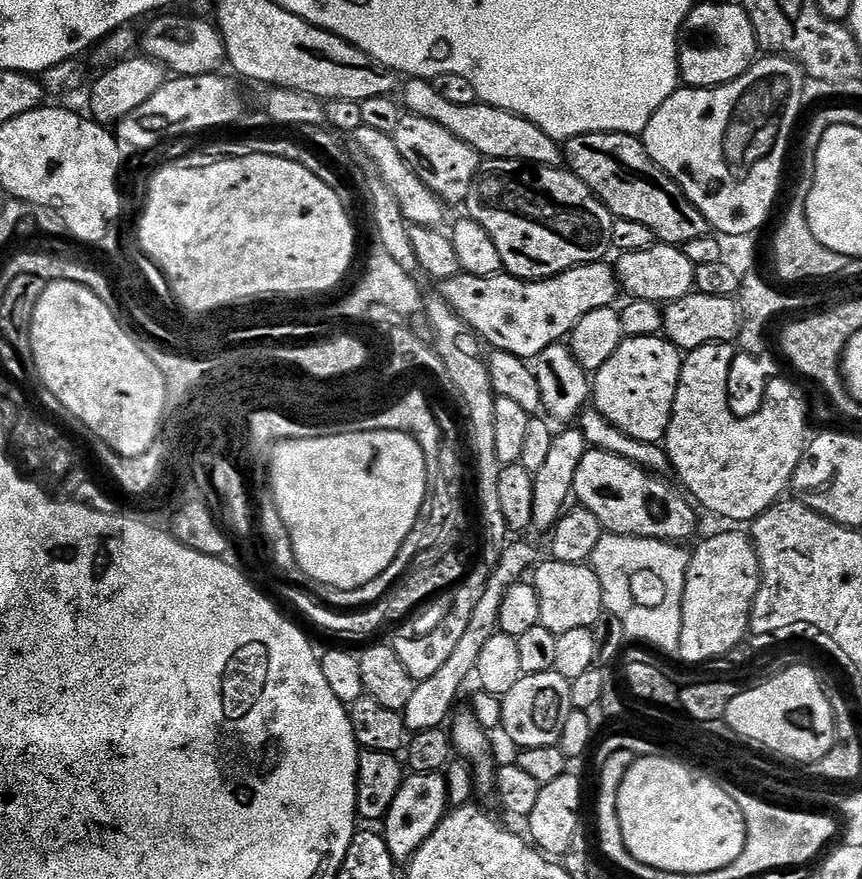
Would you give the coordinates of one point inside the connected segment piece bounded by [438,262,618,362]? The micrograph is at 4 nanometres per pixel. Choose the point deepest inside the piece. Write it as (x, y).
(522, 317)

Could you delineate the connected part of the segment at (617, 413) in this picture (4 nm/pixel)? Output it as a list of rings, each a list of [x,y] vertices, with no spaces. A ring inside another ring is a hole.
[[[663,335],[629,336],[595,372],[591,381],[591,403],[609,424],[630,438],[660,444],[668,434],[683,365],[681,349],[675,348]]]

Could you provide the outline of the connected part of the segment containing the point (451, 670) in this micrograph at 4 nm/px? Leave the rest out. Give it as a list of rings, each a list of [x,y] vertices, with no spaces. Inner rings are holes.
[[[509,543],[505,547],[498,566],[479,589],[476,605],[470,614],[470,626],[466,626],[466,634],[462,634],[454,654],[450,654],[450,659],[437,672],[430,674],[430,678],[417,683],[414,694],[410,697],[410,703],[404,708],[402,713],[404,726],[409,733],[415,734],[422,730],[441,727],[453,715],[457,707],[456,699],[460,696],[460,687],[475,673],[478,654],[482,654],[482,646],[486,646],[486,642],[490,642],[490,638],[494,638],[494,634],[499,629],[498,610],[502,610],[502,598],[506,590],[510,586],[521,583],[525,579],[524,571],[528,567],[529,571],[537,560],[538,557],[532,553],[532,548],[528,544]]]

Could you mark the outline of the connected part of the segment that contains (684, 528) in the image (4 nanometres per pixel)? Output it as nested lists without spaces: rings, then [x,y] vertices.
[[[593,448],[578,465],[572,490],[579,507],[590,510],[590,514],[594,514],[598,522],[602,522],[605,533],[688,542],[684,540],[690,539],[696,532],[697,509],[683,495],[680,497],[668,482],[626,458],[618,458],[618,454]]]

